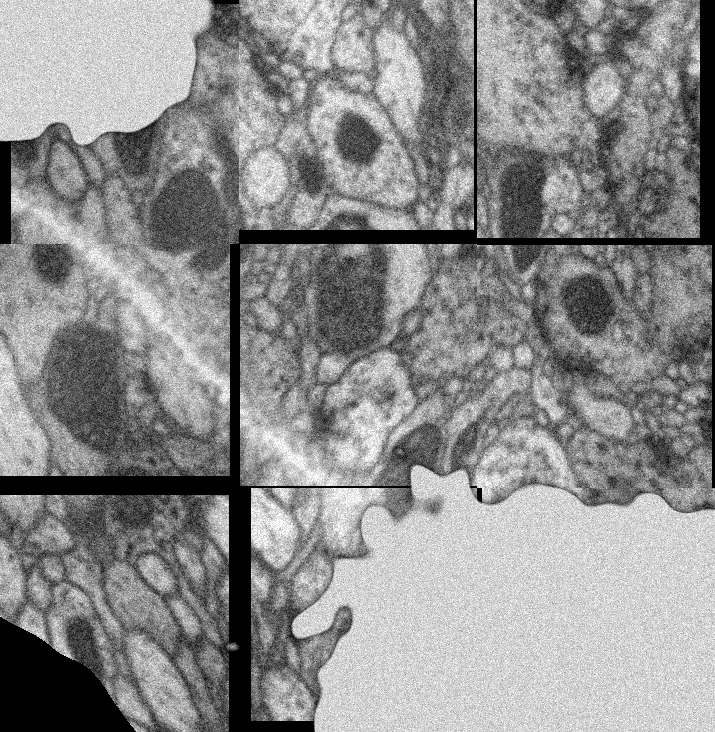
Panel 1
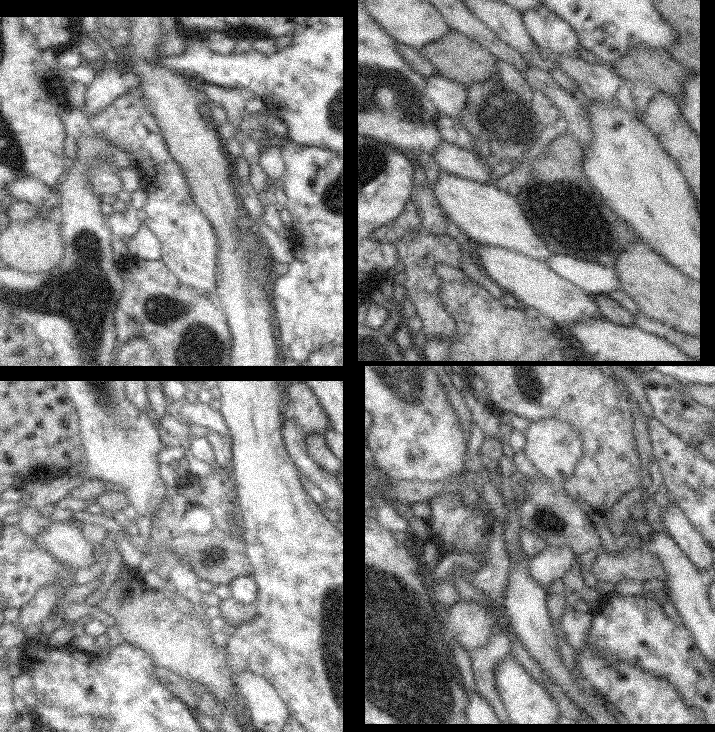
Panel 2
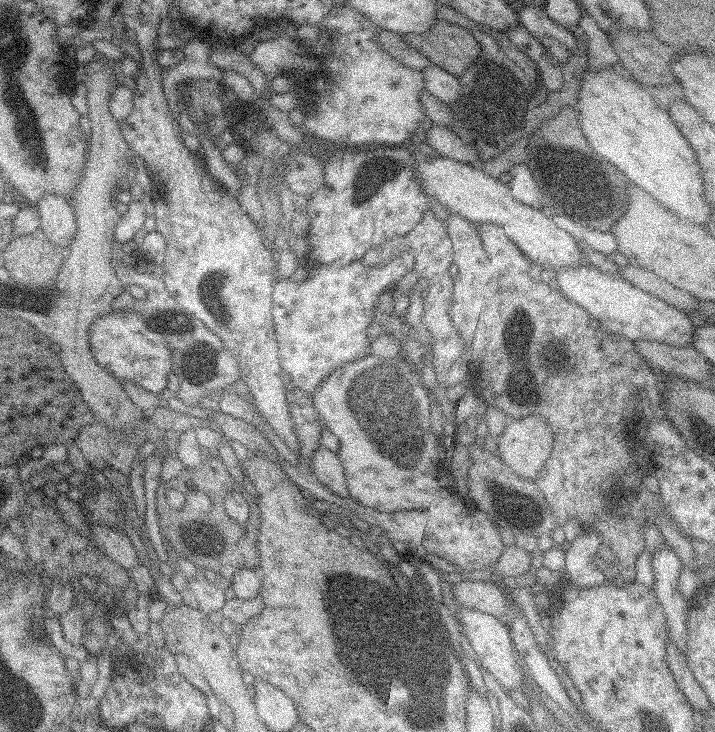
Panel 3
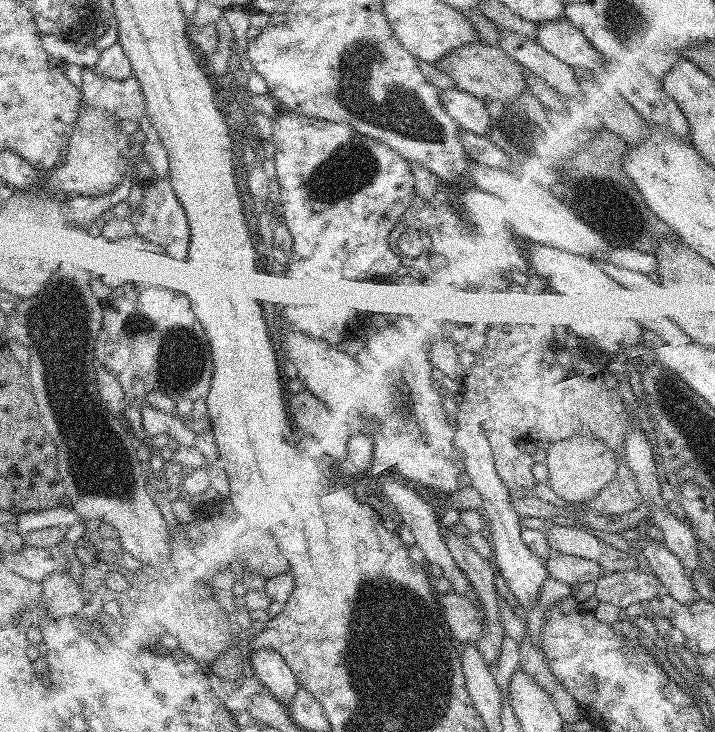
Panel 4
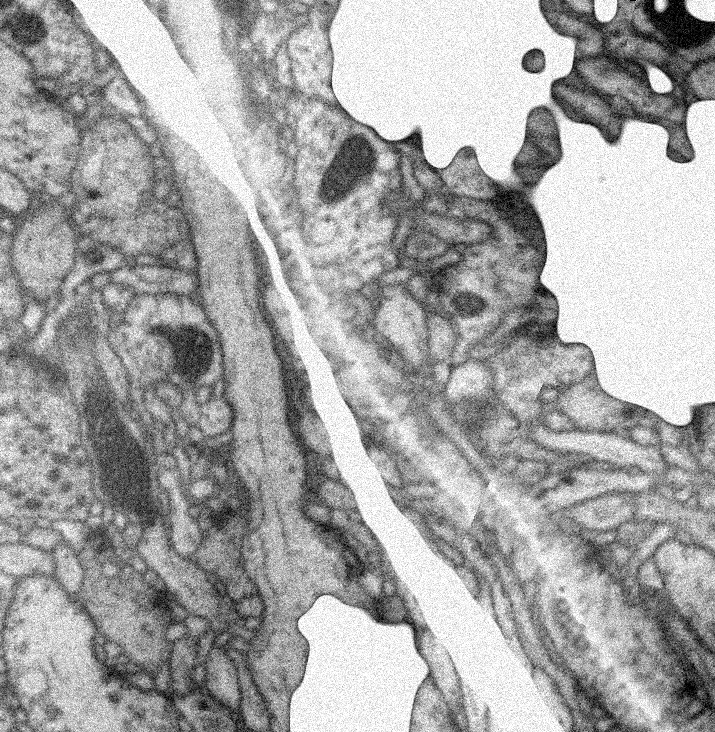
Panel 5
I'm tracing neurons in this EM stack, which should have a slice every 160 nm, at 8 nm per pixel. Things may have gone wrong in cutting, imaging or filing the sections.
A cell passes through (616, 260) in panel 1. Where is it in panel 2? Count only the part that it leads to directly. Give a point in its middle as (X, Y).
(62, 539)

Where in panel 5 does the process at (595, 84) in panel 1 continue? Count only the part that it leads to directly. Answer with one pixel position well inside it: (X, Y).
(222, 683)

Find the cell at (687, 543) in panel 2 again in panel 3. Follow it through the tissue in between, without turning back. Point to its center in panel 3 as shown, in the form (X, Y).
(665, 566)

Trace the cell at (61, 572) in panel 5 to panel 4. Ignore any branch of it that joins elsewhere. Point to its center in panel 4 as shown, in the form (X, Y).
(63, 597)

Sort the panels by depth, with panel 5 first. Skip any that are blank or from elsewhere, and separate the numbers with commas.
5, 4, 2, 3, 1

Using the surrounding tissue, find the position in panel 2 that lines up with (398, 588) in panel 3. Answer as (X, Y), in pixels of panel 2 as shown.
(414, 586)

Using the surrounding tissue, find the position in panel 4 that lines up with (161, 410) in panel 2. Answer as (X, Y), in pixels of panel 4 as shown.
(148, 438)

